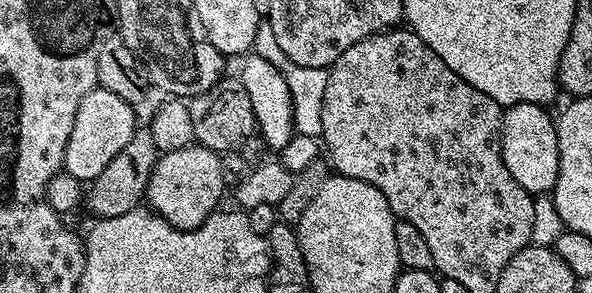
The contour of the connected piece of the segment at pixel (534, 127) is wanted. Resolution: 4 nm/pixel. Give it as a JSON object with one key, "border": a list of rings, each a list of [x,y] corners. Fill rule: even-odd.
{"border":[[[519,103],[518,105],[510,105],[502,112],[501,115],[501,154],[503,155],[503,163],[507,163],[507,171],[511,171],[511,175],[515,178],[515,183],[519,183],[519,187],[523,187],[527,192],[534,195],[549,195],[552,194],[555,183],[559,179],[559,139],[557,138],[557,122],[551,116],[550,110],[543,105],[535,103]]]}

